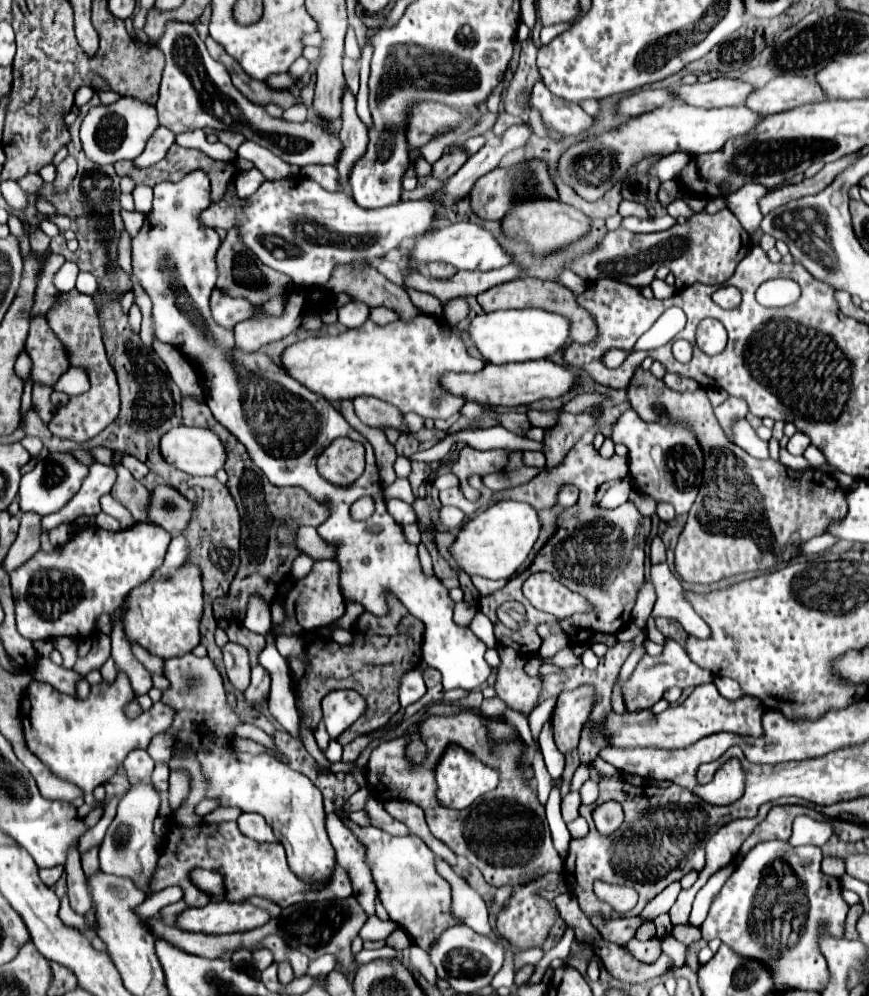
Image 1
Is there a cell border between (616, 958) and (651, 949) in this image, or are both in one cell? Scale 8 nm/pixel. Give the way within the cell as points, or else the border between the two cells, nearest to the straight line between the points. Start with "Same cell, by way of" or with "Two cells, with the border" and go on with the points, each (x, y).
Two cells, with the border (623, 946), (625, 952), (629, 953), (629, 956), (645, 964), (657, 961), (661, 952)

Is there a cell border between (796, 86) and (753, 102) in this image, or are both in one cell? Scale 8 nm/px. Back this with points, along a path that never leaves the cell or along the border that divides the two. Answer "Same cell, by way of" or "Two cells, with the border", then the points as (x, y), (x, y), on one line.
Same cell, by way of (775, 95)

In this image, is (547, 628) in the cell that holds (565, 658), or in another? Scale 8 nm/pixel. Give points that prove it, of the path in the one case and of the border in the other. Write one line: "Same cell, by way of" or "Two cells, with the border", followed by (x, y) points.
Two cells, with the border (538, 652), (543, 658), (552, 658), (560, 650), (563, 650), (564, 648), (570, 646)

